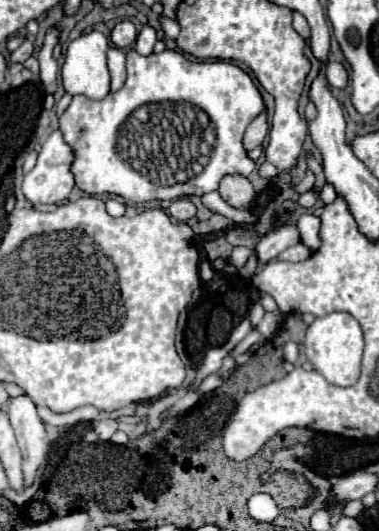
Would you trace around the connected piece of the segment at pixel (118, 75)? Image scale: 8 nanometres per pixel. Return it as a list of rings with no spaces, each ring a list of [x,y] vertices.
[[[110,47],[107,52],[107,65],[112,77],[110,91],[118,91],[126,81],[126,56],[122,49]]]

